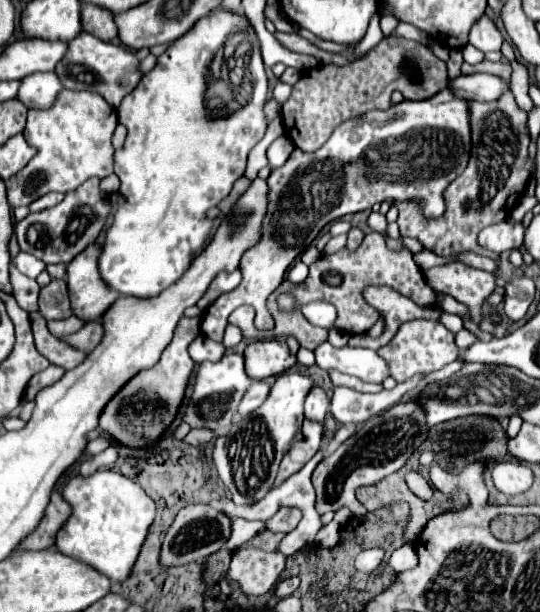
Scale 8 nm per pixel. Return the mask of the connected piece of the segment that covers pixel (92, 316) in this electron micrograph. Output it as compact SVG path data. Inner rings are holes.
M90 245L86 251L78 253L68 263L66 283L72 303L72 313L82 321L96 321L100 319L106 309L118 299L118 293L106 289L104 281L98 273L98 255L100 247Z

